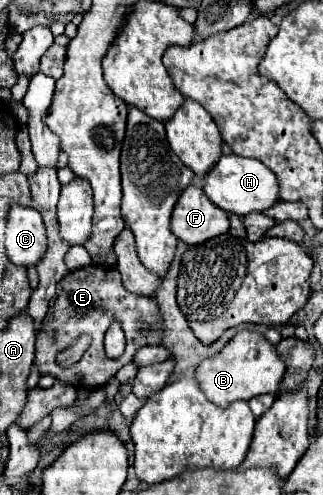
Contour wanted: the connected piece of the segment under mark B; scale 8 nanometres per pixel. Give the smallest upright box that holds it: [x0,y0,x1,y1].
[194,330,286,408]

